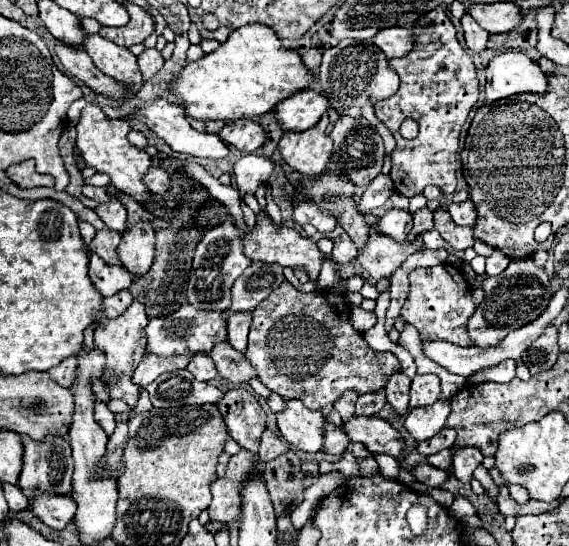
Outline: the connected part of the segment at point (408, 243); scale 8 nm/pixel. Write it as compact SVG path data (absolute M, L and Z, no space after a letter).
M371 232L371 240L363 252L359 252L357 260L353 264L337 266L339 272L343 272L343 278L349 278L353 274L363 274L367 282L377 284L381 278L391 276L411 254L423 250L423 238L417 234L415 240L395 240L391 236Z

